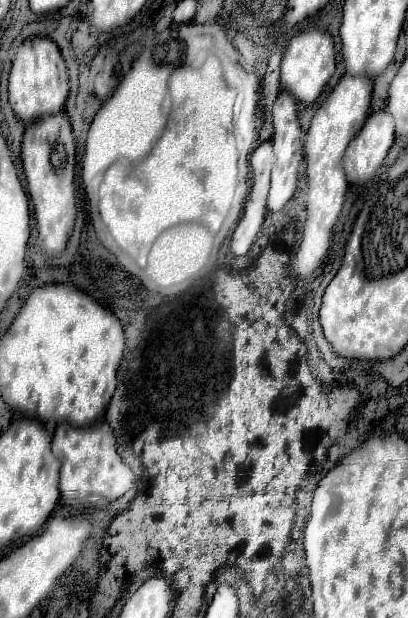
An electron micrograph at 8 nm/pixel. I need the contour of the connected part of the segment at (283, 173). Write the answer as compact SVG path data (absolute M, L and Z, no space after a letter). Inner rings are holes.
M282 90L274 102L272 108L274 116L274 136L272 136L272 146L274 146L274 170L272 170L272 186L268 194L268 210L278 212L286 206L286 202L294 196L296 192L296 182L298 182L298 168L304 160L304 140L302 140L302 128L298 122L298 102L294 96L286 90Z

